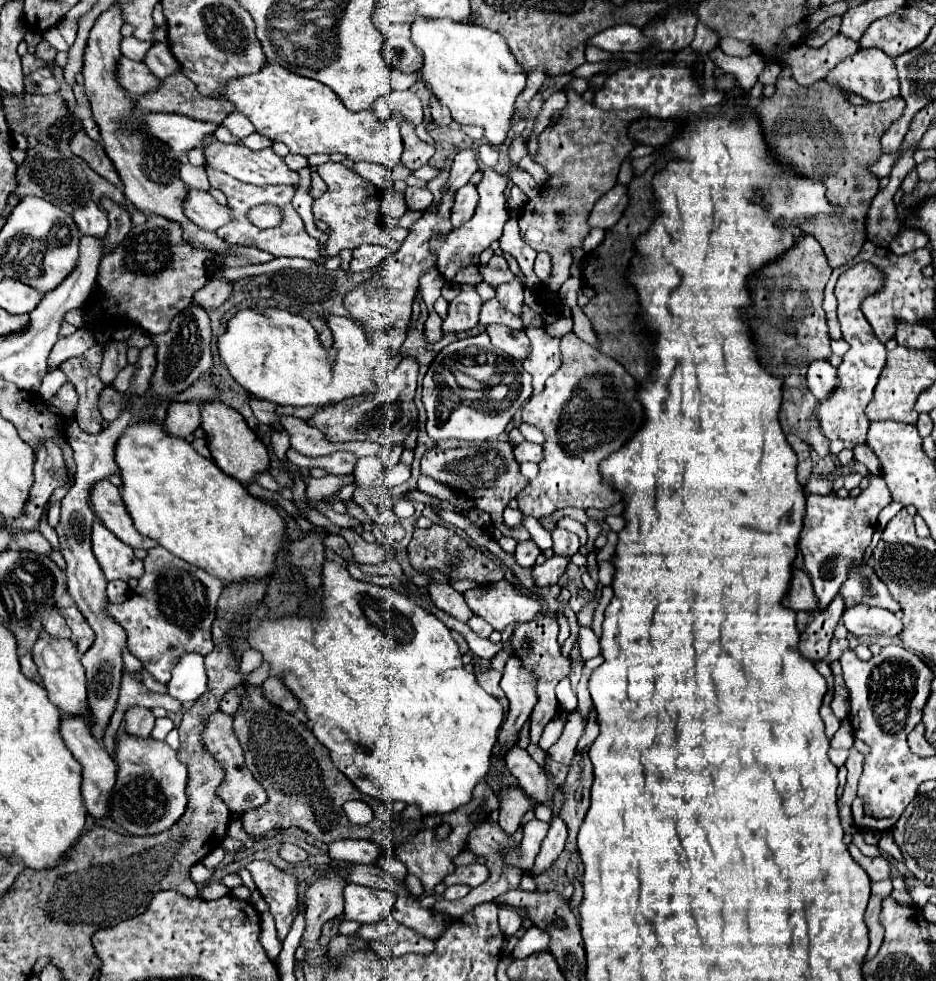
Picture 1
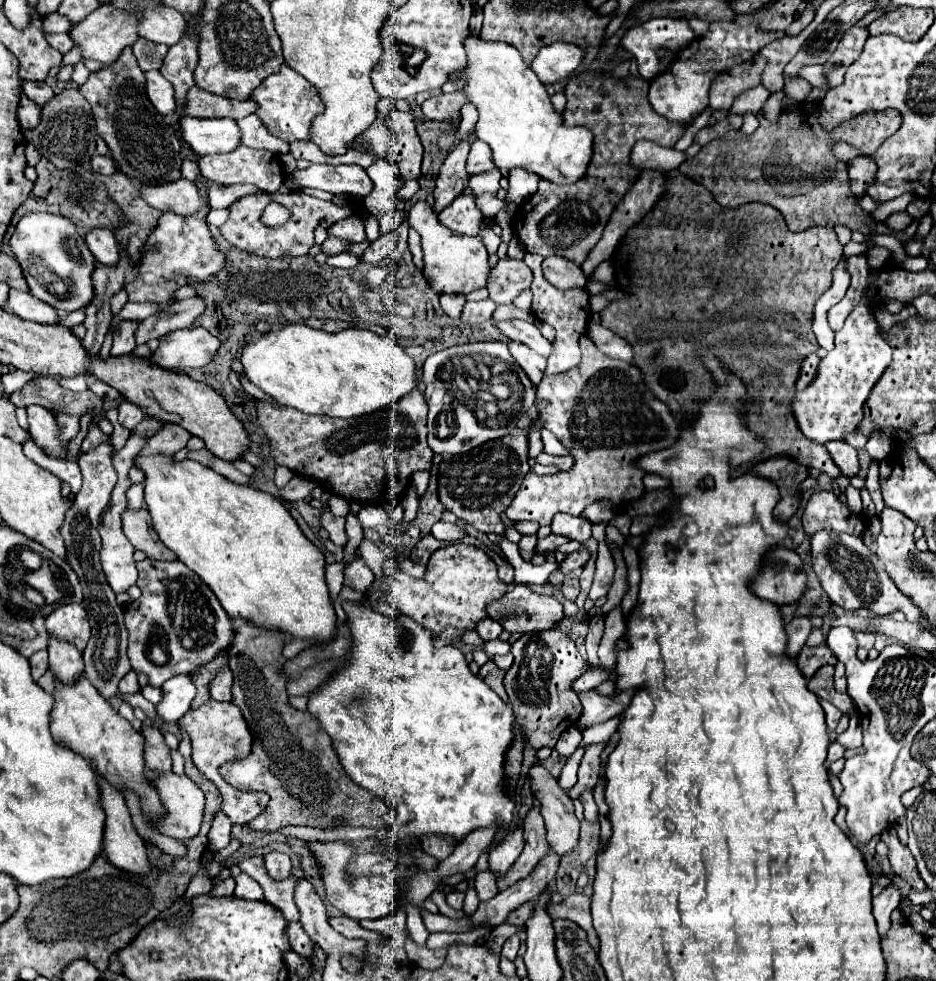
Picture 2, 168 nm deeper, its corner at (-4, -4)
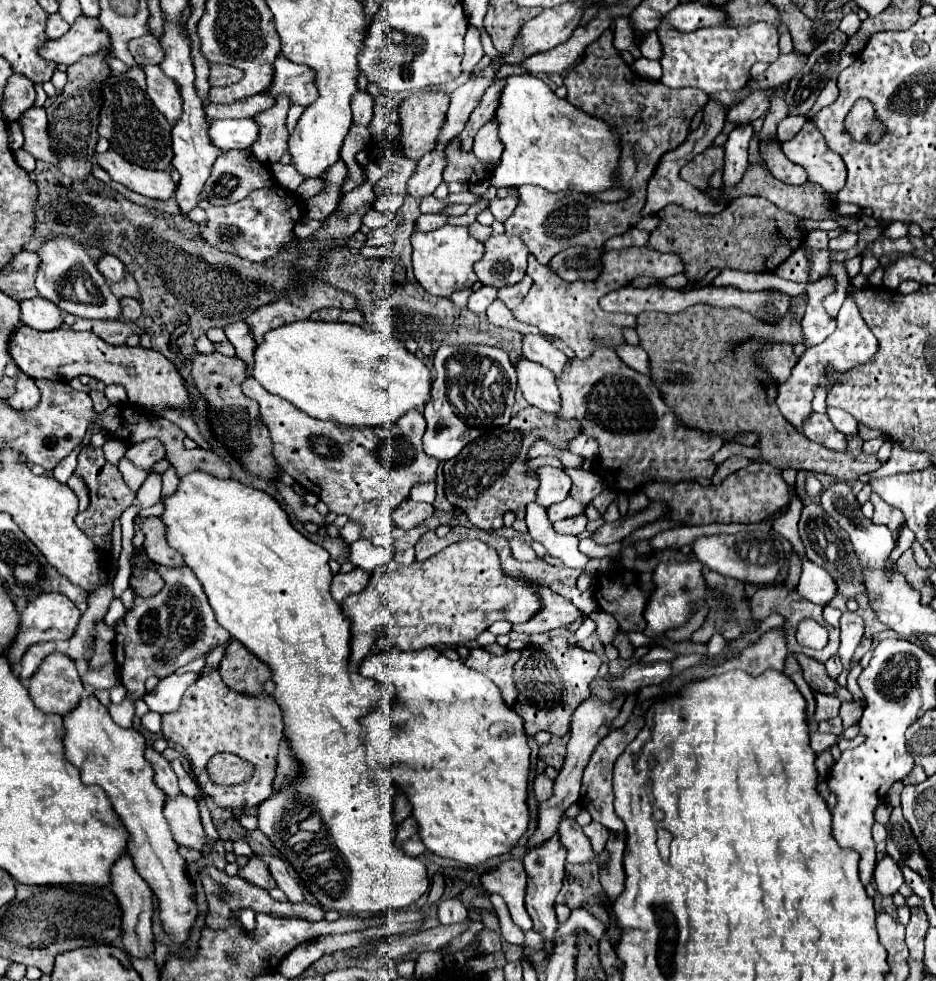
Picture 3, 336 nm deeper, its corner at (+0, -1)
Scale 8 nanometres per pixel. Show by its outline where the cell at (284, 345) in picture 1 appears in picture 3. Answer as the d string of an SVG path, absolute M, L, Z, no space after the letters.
M304 320L304 322L290 322L284 326L278 326L276 330L270 330L262 344L255 349L254 352L254 368L252 376L272 394L288 400L292 406L300 408L302 412L306 412L312 418L320 418L320 420L332 420L338 422L342 426L350 426L350 428L374 428L374 426L382 426L382 428L392 428L406 412L410 410L422 410L428 400L430 400L430 370L428 366L414 356L412 352L408 352L400 340L396 340L392 334L382 334L382 332L374 332L374 330L364 330L356 324L346 324L346 322L314 322L314 320Z

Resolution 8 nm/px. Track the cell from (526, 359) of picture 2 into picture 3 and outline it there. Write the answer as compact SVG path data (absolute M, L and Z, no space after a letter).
M520 358L516 370L518 370L518 386L528 404L540 408L542 412L558 414L562 400L552 372L548 372L548 368L540 364L532 364L528 358Z

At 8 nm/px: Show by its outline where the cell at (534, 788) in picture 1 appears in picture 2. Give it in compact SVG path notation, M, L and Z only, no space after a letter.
M534 763L530 767L528 779L532 795L538 799L542 809L550 849L558 855L572 851L578 843L580 823L574 815L570 797L560 789L558 781L540 763Z

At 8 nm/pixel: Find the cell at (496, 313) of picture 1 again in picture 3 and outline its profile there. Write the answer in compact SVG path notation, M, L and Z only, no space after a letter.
M526 334L524 336L524 356L532 362L542 364L544 368L548 368L550 372L554 372L554 376L562 374L562 368L566 366L568 358L562 350L558 350L556 346L552 346L548 340L544 340L542 336L532 336Z

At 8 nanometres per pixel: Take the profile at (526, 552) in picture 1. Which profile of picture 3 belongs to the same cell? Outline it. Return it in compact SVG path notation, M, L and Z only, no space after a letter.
M580 514L580 516L576 516L576 518L564 518L564 520L556 522L554 528L556 528L556 532L560 532L560 534L574 534L574 536L578 536L580 532L586 530L586 522L588 522L586 514Z

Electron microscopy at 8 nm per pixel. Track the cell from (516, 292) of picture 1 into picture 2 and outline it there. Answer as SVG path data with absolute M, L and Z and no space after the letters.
M500 259L488 277L490 299L498 305L512 303L524 289L532 283L532 271L524 261L516 259Z

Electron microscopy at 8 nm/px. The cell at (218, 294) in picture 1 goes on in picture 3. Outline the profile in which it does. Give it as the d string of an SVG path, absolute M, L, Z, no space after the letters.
M78 318L70 328L74 332L82 332L82 330L94 332L98 338L102 338L108 344L124 344L126 338L132 332L140 332L142 334L142 330L136 324L120 322L120 320L112 320L110 322L110 320L84 320L84 318Z

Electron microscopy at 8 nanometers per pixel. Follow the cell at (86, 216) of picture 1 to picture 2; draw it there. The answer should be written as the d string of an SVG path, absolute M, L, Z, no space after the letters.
M104 227L90 229L86 235L86 245L92 251L92 255L96 257L96 261L100 261L104 265L116 265L118 247L116 247L114 233L110 229L104 229Z

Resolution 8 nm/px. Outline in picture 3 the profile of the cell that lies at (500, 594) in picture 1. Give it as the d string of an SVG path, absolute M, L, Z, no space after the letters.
M540 588L540 596L544 596L544 612L538 612L526 624L514 624L512 628L516 632L526 632L526 634L552 632L570 626L578 618L584 618L584 614L570 600L554 594L552 590Z

